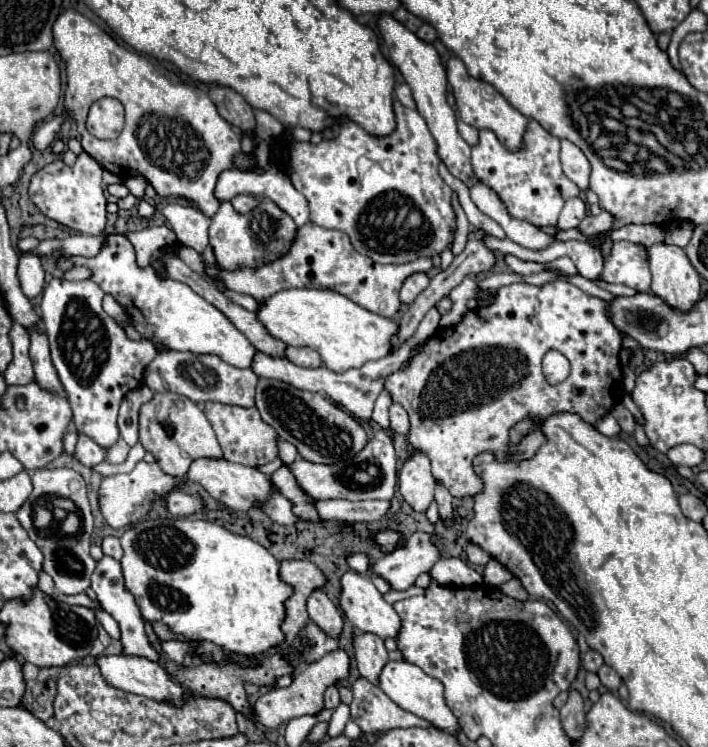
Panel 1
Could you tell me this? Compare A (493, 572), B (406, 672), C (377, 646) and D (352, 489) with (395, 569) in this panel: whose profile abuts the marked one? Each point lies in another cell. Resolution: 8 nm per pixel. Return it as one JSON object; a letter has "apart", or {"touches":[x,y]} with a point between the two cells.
{"A":"apart","B":"apart","C":"apart","D":"apart"}

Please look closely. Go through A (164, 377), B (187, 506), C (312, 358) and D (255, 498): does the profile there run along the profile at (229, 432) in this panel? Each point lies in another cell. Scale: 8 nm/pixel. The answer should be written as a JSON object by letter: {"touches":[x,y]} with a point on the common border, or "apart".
{"A":{"touches":[228,404]},"B":"apart","C":"apart","D":{"touches":[240,463]}}

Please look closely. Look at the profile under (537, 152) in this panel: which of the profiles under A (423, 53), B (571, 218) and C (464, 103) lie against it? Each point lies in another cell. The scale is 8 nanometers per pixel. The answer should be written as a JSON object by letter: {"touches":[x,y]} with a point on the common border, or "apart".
{"A":{"touches":[472,165]},"B":{"touches":[563,206]},"C":{"touches":[502,143]}}

